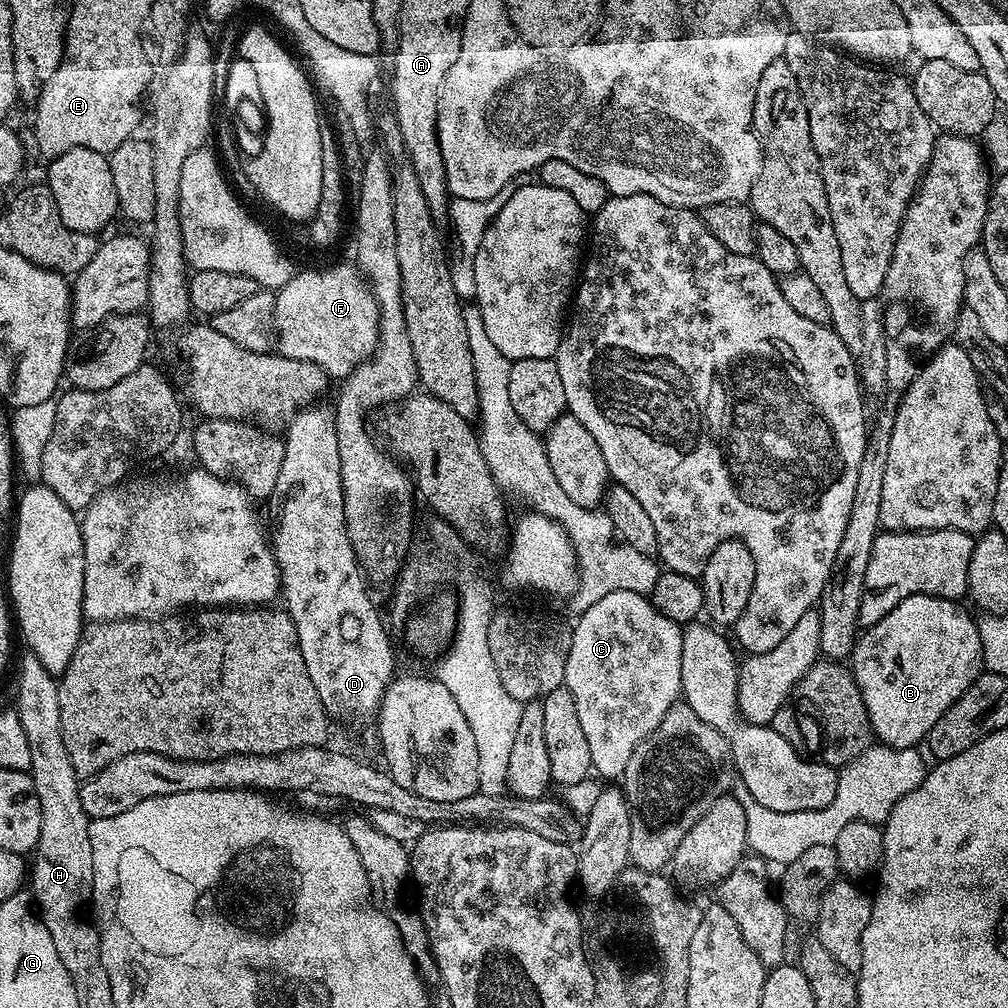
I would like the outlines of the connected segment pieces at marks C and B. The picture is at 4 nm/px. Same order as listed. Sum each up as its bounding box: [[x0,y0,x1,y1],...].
[[563,590,682,777],[850,594,984,748]]

